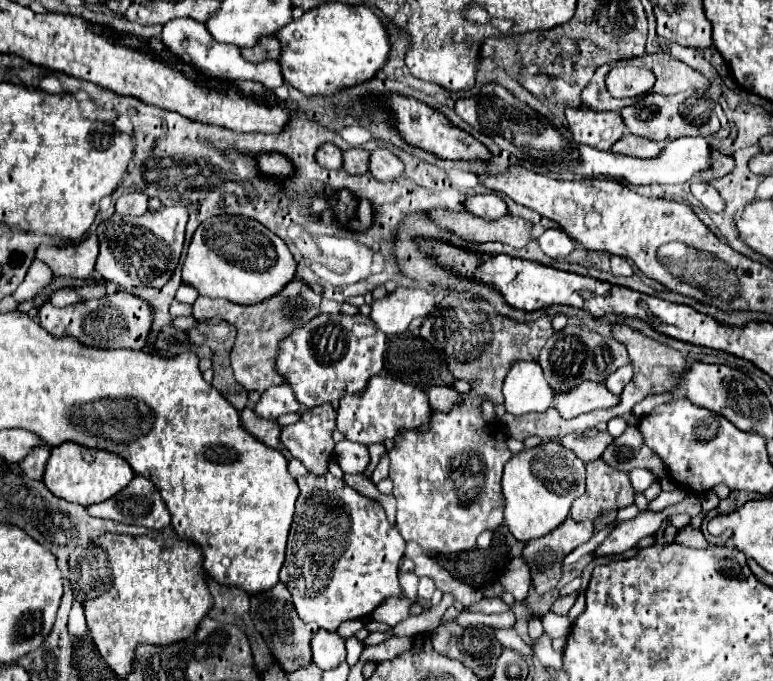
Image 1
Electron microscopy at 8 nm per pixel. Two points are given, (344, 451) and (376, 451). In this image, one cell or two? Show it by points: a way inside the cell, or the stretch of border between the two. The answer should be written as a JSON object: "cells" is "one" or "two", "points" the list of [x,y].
{"cells":"two","points":[[364,475],[370,464],[370,452],[368,450],[368,446]]}

